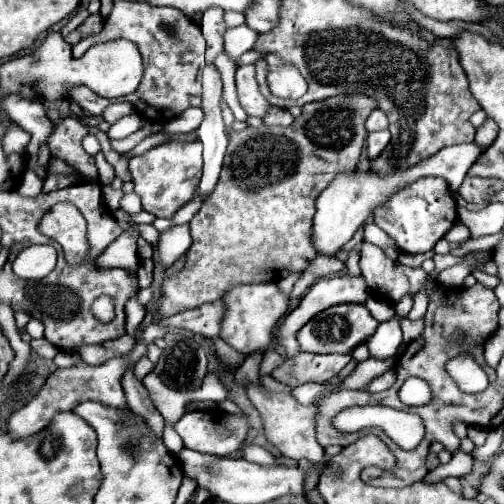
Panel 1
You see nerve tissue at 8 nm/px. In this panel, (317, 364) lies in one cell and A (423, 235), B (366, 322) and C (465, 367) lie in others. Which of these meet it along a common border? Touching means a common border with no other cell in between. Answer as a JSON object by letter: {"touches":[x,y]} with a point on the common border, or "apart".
{"A":"apart","B":{"touches":[325,353]},"C":"apart"}

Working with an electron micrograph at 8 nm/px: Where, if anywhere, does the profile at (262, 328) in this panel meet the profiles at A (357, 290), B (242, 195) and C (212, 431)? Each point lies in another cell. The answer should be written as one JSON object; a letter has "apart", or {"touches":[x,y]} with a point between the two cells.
{"A":{"touches":[276,327]},"B":{"touches":[247,283]},"C":"apart"}

